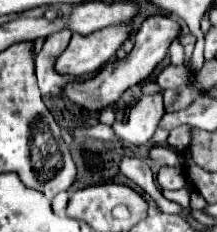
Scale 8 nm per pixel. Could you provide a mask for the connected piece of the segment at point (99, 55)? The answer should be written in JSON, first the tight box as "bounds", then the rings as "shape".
{"bounds":[55,25,133,77],"shape":[[[113,25],[91,35],[75,33],[55,67],[59,73],[71,73],[75,77],[95,73],[123,47],[131,33],[133,25]]]}

